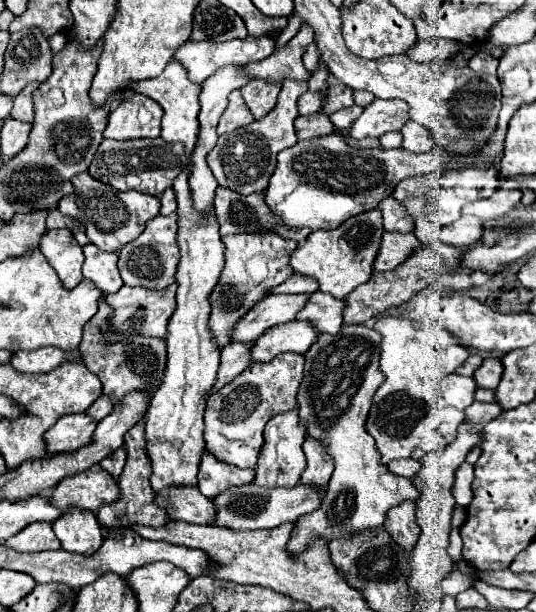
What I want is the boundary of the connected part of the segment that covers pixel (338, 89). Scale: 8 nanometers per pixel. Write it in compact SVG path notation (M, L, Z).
M329 75L329 87L331 87L331 93L329 93L329 99L323 109L327 115L353 105L353 91L347 89L341 81L335 81L335 77L331 77L331 75Z

